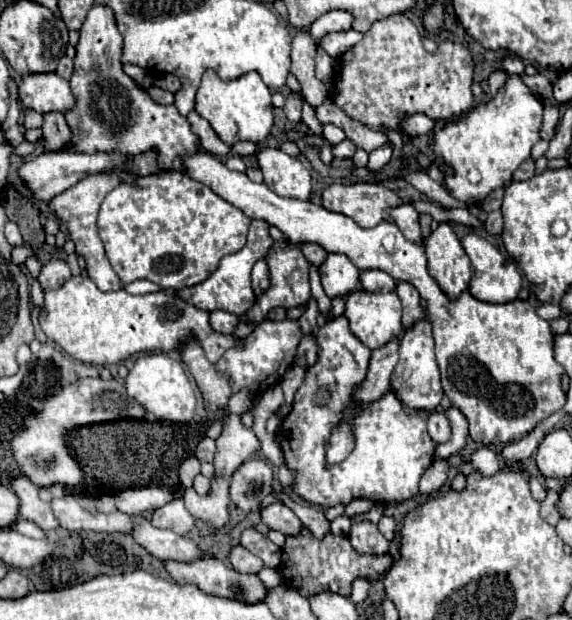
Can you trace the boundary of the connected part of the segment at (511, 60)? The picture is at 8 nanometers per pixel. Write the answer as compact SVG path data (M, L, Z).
M508 55L502 60L503 70L508 74L523 75L525 65L523 61L515 55Z

